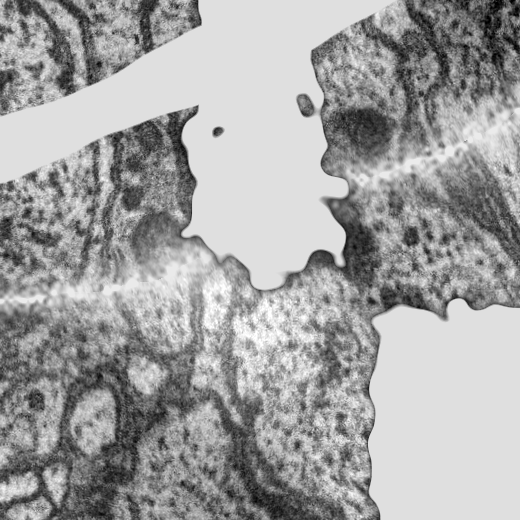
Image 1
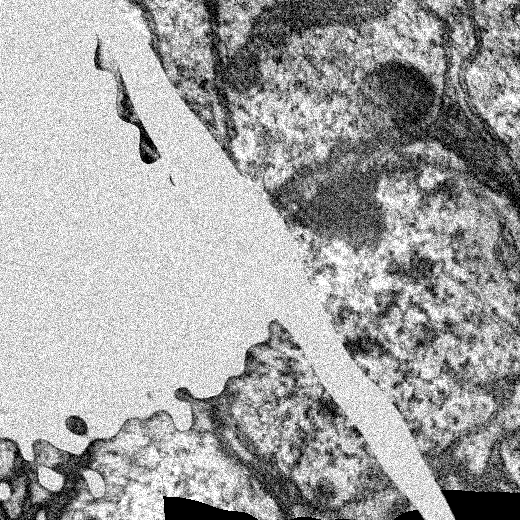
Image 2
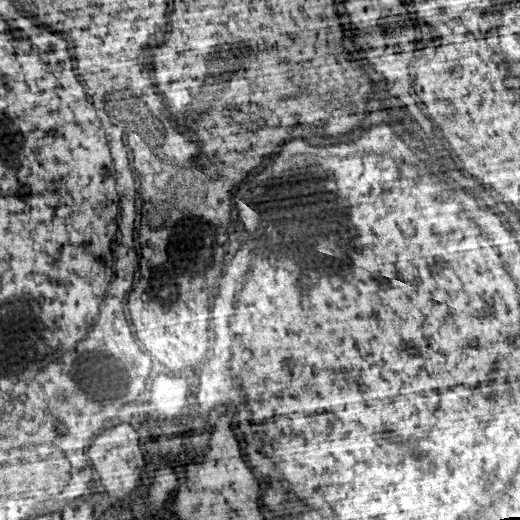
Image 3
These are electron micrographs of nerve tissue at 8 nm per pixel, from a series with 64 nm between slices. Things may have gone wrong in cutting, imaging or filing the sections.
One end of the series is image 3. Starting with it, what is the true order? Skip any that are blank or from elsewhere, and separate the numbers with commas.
3, 1, 2

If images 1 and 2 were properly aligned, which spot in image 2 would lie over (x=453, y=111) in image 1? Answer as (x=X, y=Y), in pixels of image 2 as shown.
(x=484, y=79)

